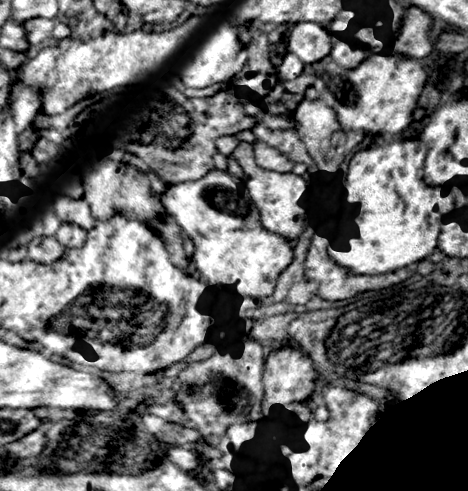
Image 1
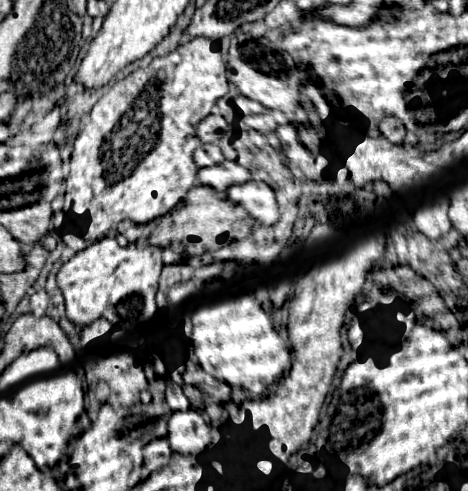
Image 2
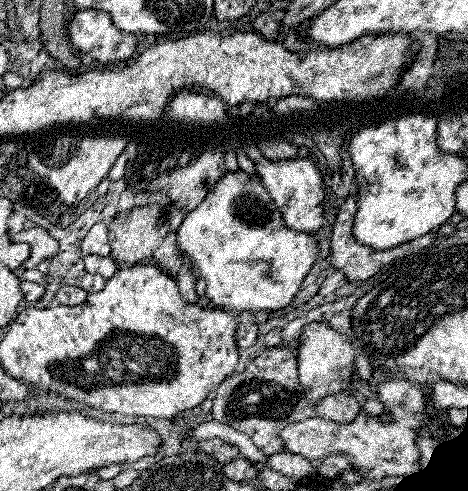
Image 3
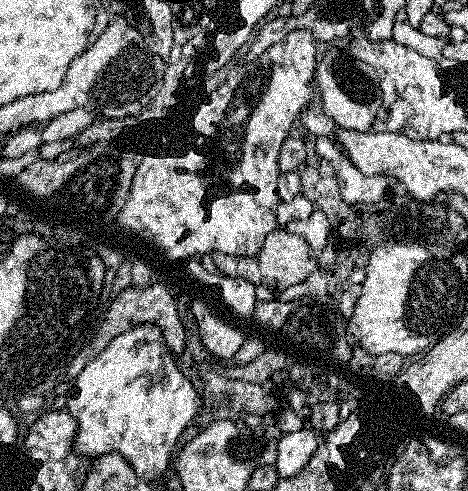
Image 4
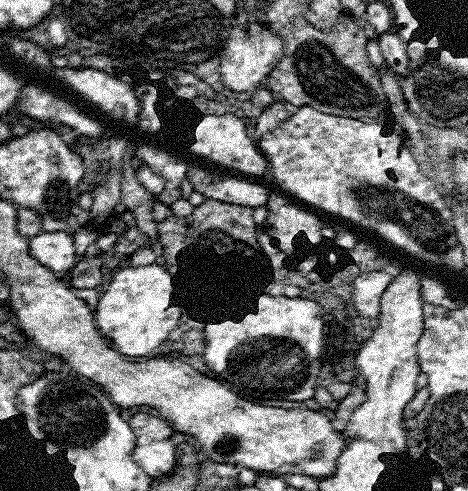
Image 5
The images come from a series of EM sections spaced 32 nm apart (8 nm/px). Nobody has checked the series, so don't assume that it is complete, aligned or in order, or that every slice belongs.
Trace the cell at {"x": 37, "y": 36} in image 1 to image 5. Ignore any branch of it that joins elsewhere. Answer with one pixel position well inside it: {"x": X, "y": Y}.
{"x": 272, "y": 488}

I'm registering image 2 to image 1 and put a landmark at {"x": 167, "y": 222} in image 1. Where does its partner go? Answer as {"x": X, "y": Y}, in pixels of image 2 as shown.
{"x": 145, "y": 238}

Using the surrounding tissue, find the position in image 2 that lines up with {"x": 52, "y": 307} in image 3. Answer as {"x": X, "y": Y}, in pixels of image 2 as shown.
{"x": 212, "y": 106}

